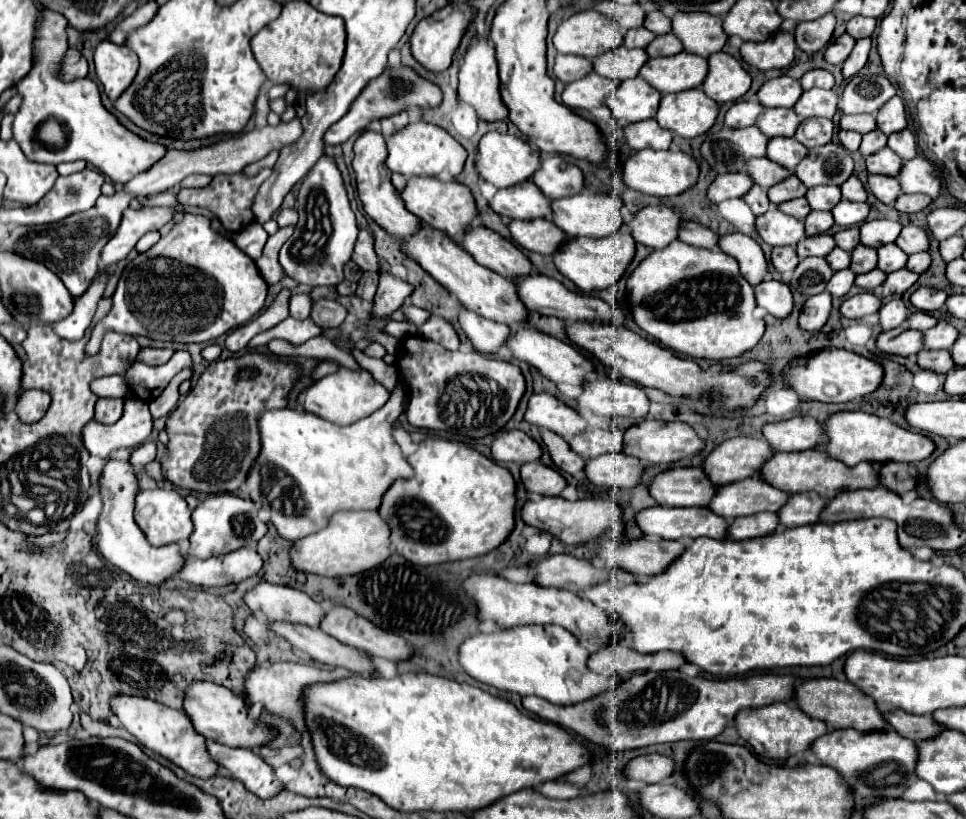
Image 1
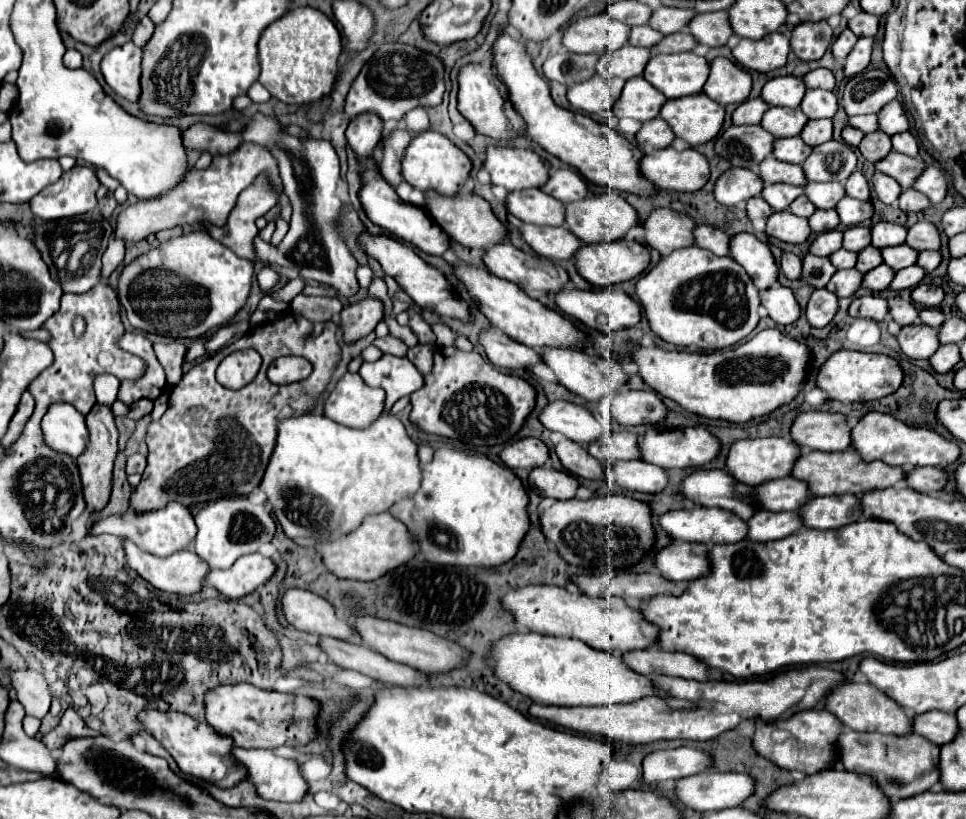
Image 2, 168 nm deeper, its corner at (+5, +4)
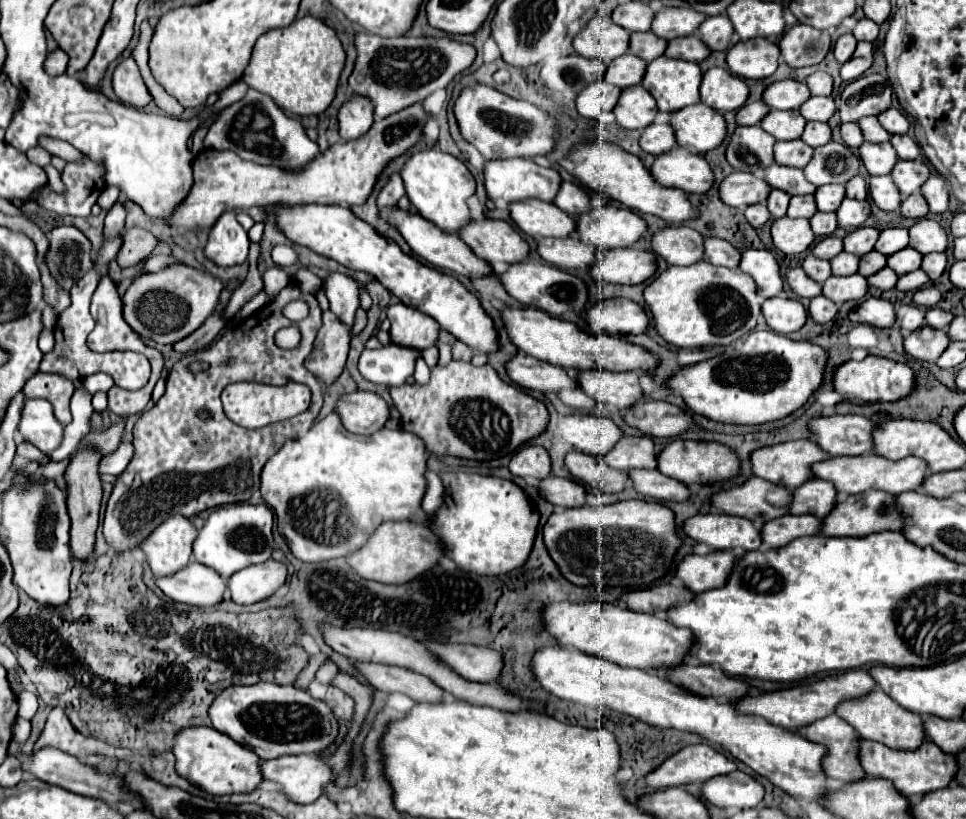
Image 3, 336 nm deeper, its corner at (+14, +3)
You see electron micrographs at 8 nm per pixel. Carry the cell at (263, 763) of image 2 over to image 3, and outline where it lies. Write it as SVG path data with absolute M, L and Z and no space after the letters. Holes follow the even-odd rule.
M288 755L260 761L262 777L282 787L286 799L294 803L312 803L324 793L324 785L334 781L330 767L314 755Z

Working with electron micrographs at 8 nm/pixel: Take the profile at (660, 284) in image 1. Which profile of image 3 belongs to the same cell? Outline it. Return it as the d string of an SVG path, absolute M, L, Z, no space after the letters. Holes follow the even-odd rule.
M698 261L688 267L668 265L644 287L644 301L652 313L658 335L676 347L730 345L754 331L760 315L756 283L740 269L726 269Z

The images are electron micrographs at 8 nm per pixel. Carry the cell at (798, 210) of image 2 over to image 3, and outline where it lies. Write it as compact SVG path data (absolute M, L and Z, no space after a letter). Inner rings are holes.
M796 195L790 199L790 205L788 205L788 217L796 219L796 217L806 217L810 219L812 215L816 213L816 203L814 203L814 197L812 195Z

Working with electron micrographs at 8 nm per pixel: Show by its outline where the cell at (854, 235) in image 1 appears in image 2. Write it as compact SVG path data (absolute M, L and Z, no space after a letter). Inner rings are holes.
M853 226L845 230L843 248L851 252L859 252L871 244L871 228L869 226Z

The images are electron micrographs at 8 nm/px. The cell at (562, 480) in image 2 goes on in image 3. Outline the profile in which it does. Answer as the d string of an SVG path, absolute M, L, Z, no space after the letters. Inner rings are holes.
M550 475L538 481L538 491L548 503L562 507L562 509L580 507L584 505L584 499L586 499L586 491L582 485L578 485L572 479L556 477L556 475Z

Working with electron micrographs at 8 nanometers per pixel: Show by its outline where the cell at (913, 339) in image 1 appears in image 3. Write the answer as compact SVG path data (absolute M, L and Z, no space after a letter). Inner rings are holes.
M924 325L922 329L908 333L904 337L904 351L906 355L918 361L936 361L942 351L948 347L950 339L944 329L934 329Z

